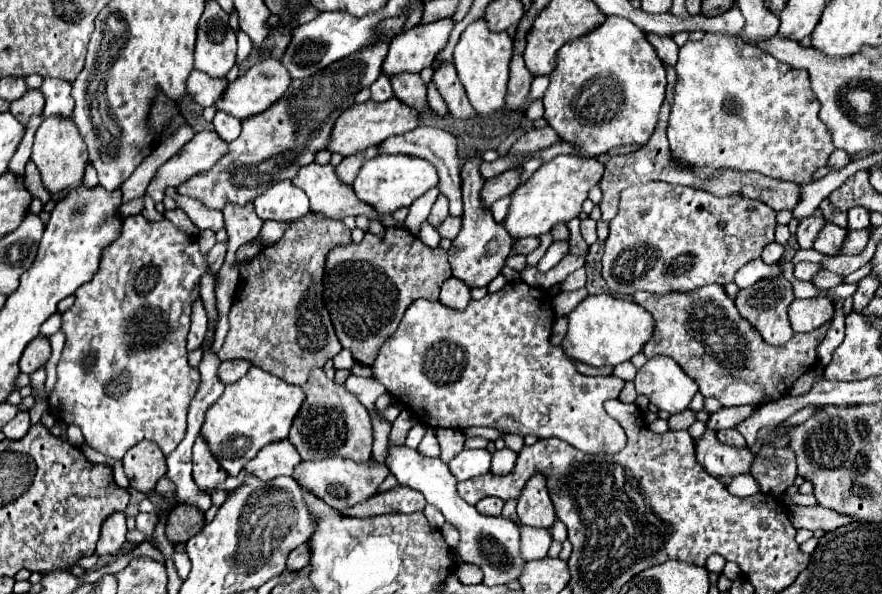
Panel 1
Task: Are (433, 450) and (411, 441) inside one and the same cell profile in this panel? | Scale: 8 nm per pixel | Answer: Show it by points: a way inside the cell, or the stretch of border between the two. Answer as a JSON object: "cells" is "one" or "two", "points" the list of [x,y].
{"cells":"two","points":[[417,449],[420,445],[420,442],[422,442],[422,438],[424,438],[424,436],[426,435],[426,430],[428,430],[428,427]]}

